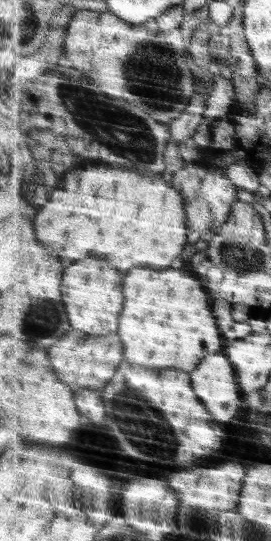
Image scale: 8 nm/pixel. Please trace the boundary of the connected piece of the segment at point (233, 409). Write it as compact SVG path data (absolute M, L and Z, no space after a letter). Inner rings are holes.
M225 352L203 359L200 366L197 372L193 372L197 394L201 400L205 400L207 408L217 416L217 420L231 422L243 404L236 366Z

